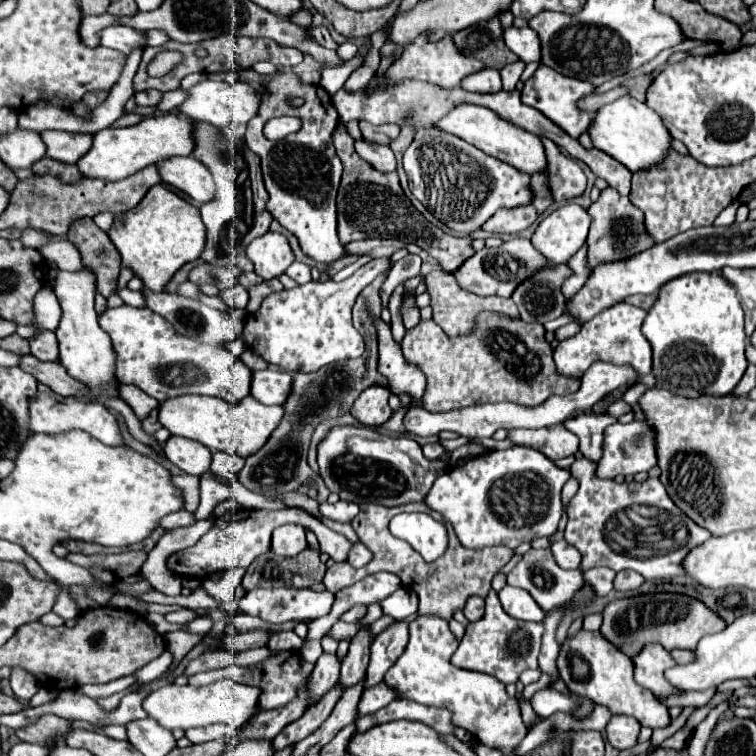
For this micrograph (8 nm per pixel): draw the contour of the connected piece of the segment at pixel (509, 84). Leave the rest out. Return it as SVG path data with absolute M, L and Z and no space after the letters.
M515 61L513 65L507 65L505 69L501 69L501 81L503 81L503 89L505 91L515 89L515 85L517 85L523 69L525 69L523 61Z

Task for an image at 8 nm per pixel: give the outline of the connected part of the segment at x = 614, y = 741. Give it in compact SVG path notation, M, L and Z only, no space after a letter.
M611 715L605 731L607 731L609 743L611 743L615 749L623 751L623 749L635 747L639 729L641 729L641 725L637 723L637 719L627 717L627 715Z

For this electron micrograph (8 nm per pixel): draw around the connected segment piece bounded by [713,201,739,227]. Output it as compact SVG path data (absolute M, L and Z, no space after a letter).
M733 201L731 205L727 205L719 215L717 215L717 219L715 219L715 223L713 225L723 225L723 227L727 227L727 225L731 225L733 221L735 221L735 211L737 211L737 203Z

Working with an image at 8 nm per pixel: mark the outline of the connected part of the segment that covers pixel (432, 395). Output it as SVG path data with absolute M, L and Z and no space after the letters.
M485 311L479 313L475 319L475 329L467 335L449 337L433 319L421 319L419 325L409 329L401 341L401 349L407 361L413 361L421 367L427 377L425 401L423 409L433 413L461 409L469 405L483 405L483 403L497 403L497 401L511 401L517 405L541 405L551 395L565 395L575 393L579 381L561 377L553 365L553 349L545 341L545 329L541 323L525 323L519 317L507 317L503 313Z

